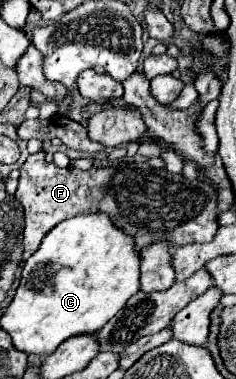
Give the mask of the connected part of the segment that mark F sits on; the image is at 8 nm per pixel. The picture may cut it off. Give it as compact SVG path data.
M44 151L30 155L20 167L20 179L16 189L16 199L24 207L24 253L22 259L30 257L40 245L40 239L60 221L80 215L80 213L96 213L104 211L112 217L114 225L124 229L136 239L136 249L142 249L154 241L170 241L172 245L188 245L188 243L206 243L212 241L218 231L218 193L208 181L188 181L182 175L174 175L166 169L154 169L146 161L140 163L122 163L118 167L90 167L88 171L66 167L60 169L54 161L44 161Z

